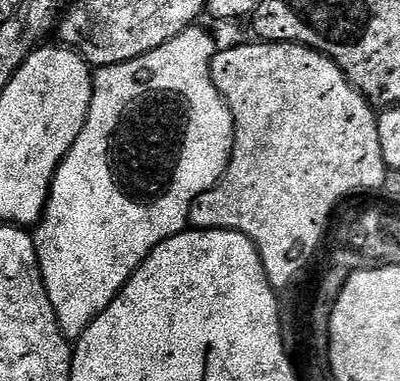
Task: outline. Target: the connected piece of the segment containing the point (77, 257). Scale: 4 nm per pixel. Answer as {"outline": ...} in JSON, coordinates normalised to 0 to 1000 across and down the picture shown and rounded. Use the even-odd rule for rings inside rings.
{"outline":[[[478,73],[450,84],[450,94],[440,94],[430,105],[420,105],[420,115],[410,115],[400,126],[390,126],[380,136],[370,136],[360,147],[350,147],[340,157],[320,157],[310,168],[280,168],[278,173],[258,173],[233,186],[235,197],[235,239],[230,241],[230,262],[220,283],[220,304],[210,315],[210,336],[200,346],[200,357],[190,367],[190,378],[180,378],[180,388],[165,404],[165,415],[148,430],[145,446],[135,454],[135,478],[125,488],[125,520],[115,530],[115,556],[105,564],[103,583],[93,585],[90,612],[85,614],[85,648],[95,664],[95,698],[105,709],[105,732],[115,748],[120,766],[120,787],[130,787],[130,808],[140,819],[140,840],[145,856],[155,866],[155,877],[170,892],[193,892],[195,885],[213,871],[223,856],[240,840],[240,829],[250,829],[250,819],[260,819],[270,808],[270,798],[280,798],[280,787],[305,764],[310,745],[328,724],[350,703],[350,693],[368,677],[385,654],[390,654],[403,635],[420,630],[430,619],[455,612],[468,601],[475,577],[475,549],[490,525],[490,514],[500,514],[510,504],[535,496],[538,488],[553,478],[560,451],[575,428],[580,409],[580,388],[585,386],[585,318],[580,315],[580,294],[565,278],[563,257],[550,252],[550,241],[540,231],[540,220],[525,197],[525,163],[535,155],[540,139],[540,118],[535,121],[535,100],[525,89],[513,89],[510,81],[495,79],[498,73]]]}

